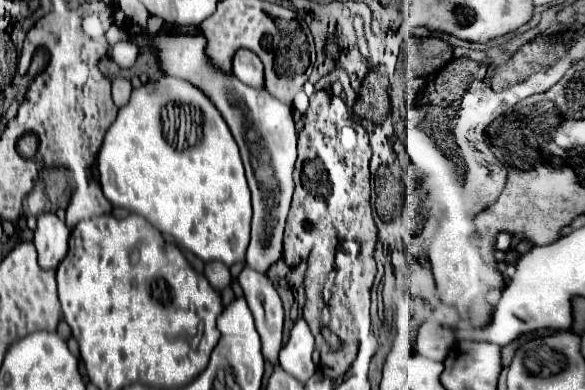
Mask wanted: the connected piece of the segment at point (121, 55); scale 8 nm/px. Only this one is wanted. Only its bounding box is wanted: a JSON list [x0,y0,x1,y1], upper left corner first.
[111,42,137,68]

